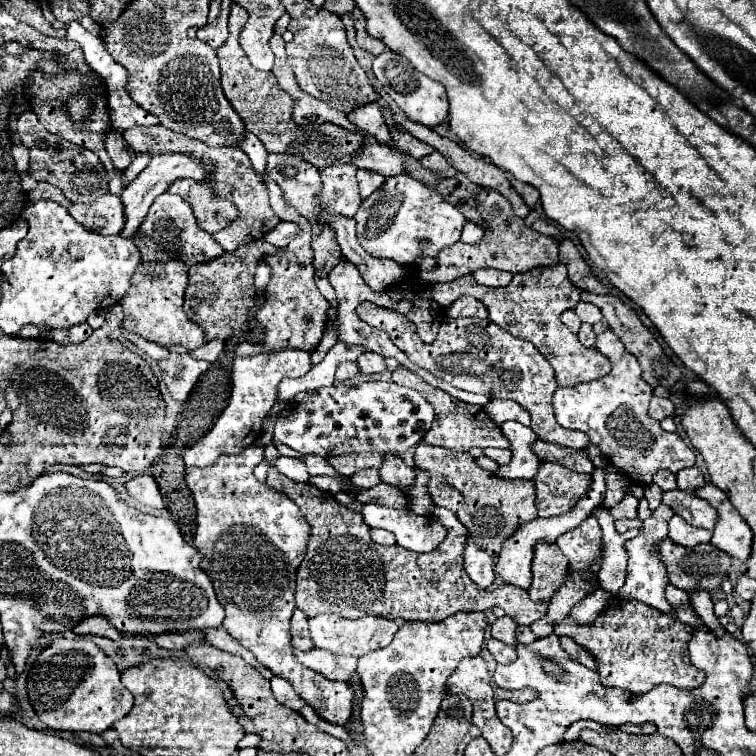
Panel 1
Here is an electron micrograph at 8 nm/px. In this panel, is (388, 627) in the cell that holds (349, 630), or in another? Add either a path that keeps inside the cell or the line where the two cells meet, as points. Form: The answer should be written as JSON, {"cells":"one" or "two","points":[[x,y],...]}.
{"cells":"one","points":[[369,630]]}

